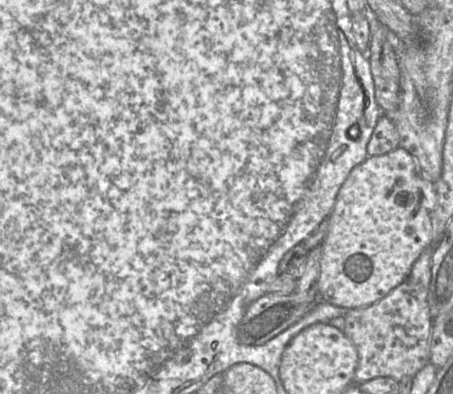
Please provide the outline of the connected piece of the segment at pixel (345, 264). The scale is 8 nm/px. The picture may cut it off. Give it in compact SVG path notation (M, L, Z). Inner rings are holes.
M397 147L383 155L370 156L355 166L343 183L335 205L329 216L327 236L321 245L320 276L318 280L318 297L321 301L345 308L356 309L376 303L384 298L391 290L404 282L409 276L412 266L422 251L433 241L432 218L437 206L435 182L421 176L419 164L415 156L402 147Z

